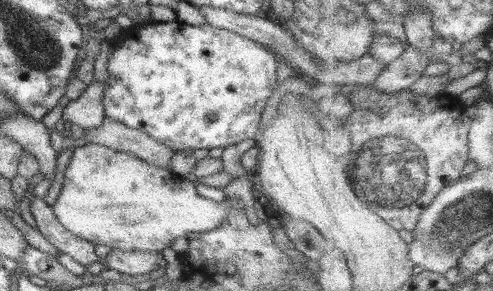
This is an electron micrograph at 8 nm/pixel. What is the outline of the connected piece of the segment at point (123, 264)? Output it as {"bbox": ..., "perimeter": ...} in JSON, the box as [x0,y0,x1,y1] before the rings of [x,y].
{"bbox":[104,249,166,275],"perimeter":[[[109,249],[104,257],[108,269],[115,269],[125,275],[143,275],[151,273],[158,267],[166,266],[165,260],[157,253],[149,251],[121,251],[120,249]]]}

